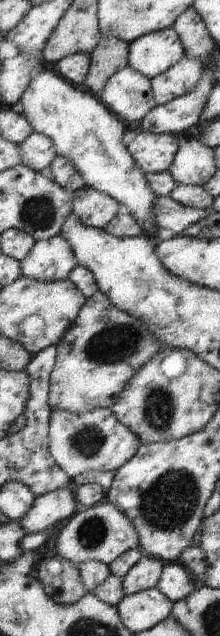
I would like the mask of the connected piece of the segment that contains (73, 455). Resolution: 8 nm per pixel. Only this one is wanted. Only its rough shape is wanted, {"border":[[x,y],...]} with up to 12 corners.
{"border":[[109,408],[53,410],[48,449],[72,479],[142,445]]}

